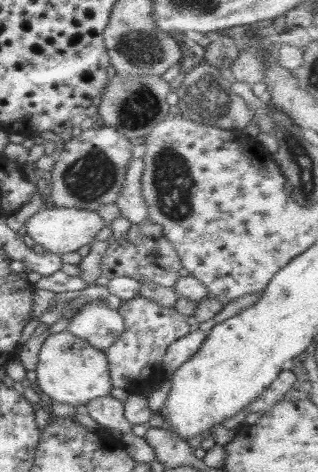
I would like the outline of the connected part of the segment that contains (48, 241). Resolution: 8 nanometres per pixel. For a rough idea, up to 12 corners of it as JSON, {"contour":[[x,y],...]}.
{"contour":[[54,206],[24,227],[61,256],[91,246],[105,227],[97,211]]}

